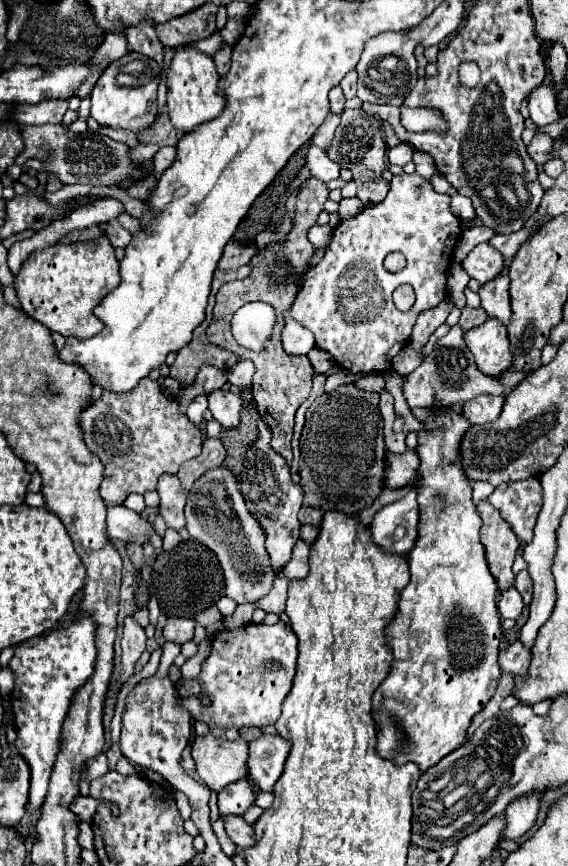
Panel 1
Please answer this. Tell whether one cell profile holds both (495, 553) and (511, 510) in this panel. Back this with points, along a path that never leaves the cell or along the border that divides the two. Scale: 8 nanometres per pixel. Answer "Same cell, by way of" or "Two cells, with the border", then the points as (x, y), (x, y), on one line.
Two cells, with the border (487, 499), (496, 510), (500, 511), (502, 518), (511, 526), (522, 546)

